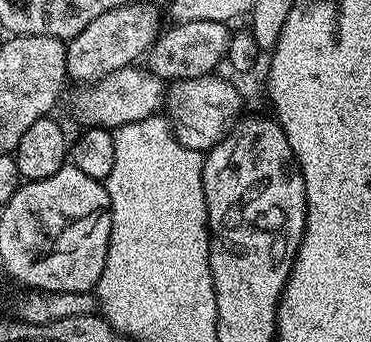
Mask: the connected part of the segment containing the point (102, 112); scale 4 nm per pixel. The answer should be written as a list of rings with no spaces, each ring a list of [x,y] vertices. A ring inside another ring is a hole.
[[[127,65],[112,73],[106,73],[94,83],[84,84],[75,93],[71,109],[83,127],[98,127],[112,131],[122,125],[144,121],[156,116],[165,105],[165,82],[146,67]]]

